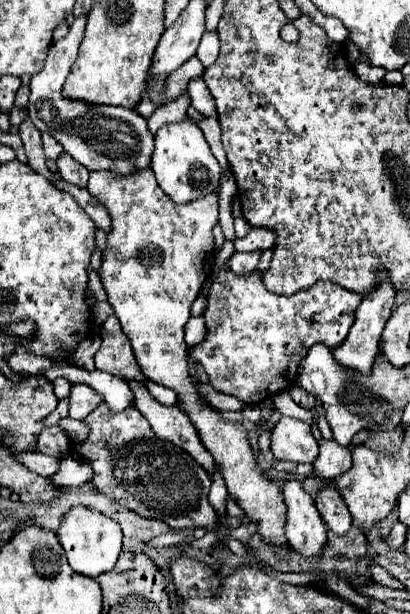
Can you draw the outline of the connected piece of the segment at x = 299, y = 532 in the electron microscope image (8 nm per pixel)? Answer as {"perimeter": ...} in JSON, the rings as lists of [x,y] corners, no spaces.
{"perimeter":[[[295,479],[283,481],[279,485],[287,505],[285,533],[287,533],[289,545],[307,559],[321,557],[321,551],[327,545],[329,529],[323,523],[313,497],[305,493],[301,483]]]}

